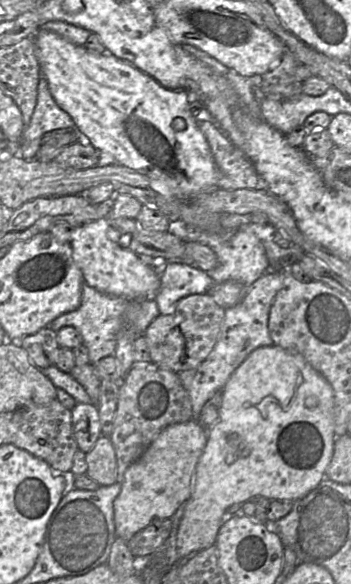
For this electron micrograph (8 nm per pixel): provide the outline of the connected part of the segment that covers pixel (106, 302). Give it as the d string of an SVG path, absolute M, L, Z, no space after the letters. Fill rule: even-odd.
M84 282L79 308L60 315L51 321L47 327L55 332L65 326L74 327L81 334L83 345L88 349L89 364L95 364L105 357L114 355L119 333L126 327L127 323L130 324L135 334L144 334L149 324L158 315L160 314L154 298L128 300L110 296Z

